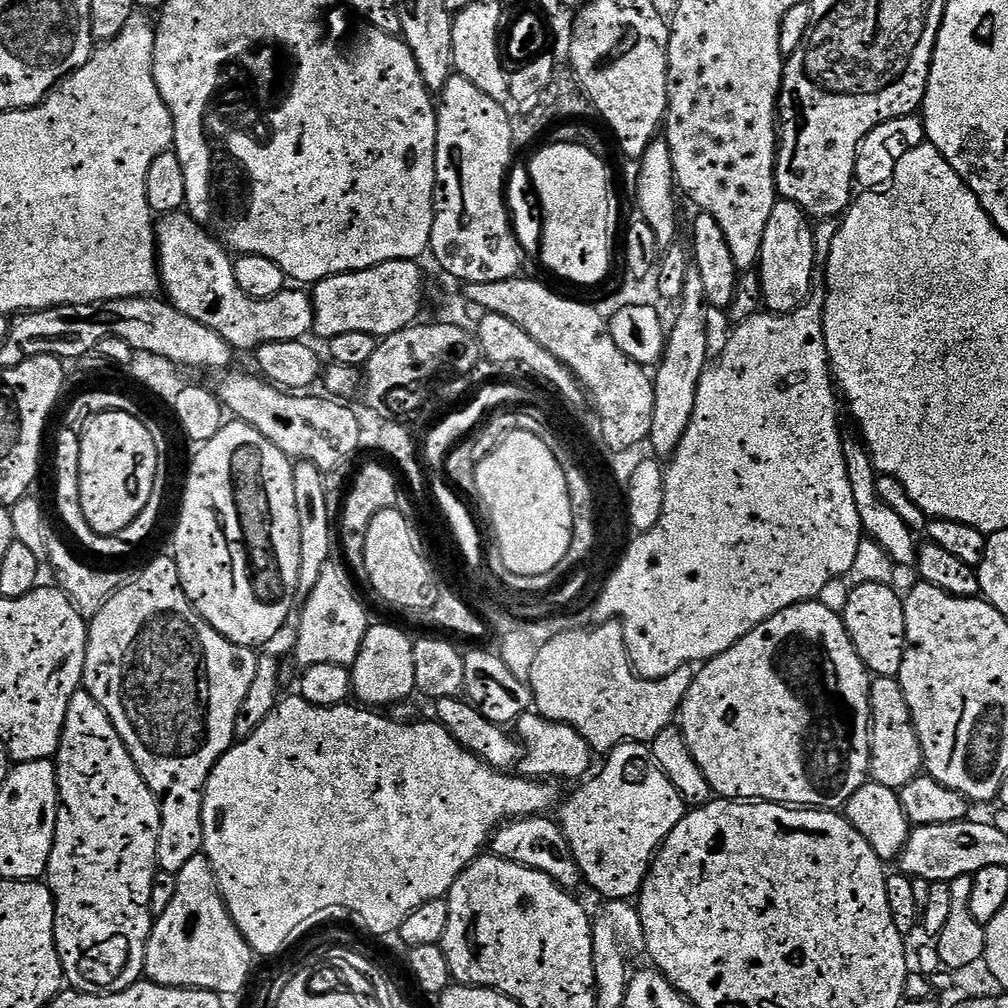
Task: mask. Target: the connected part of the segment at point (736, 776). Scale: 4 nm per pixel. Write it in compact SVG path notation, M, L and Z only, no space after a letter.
M764 620L756 628L747 632L739 642L730 646L721 656L715 656L713 660L707 661L703 665L701 672L695 673L690 690L686 694L683 704L680 705L678 713L678 724L684 733L684 741L688 744L690 754L698 762L700 769L704 771L704 777L708 780L708 785L712 788L717 797L744 802L771 802L774 804L783 804L785 806L803 806L807 800L820 800L816 796L816 791L812 785L809 765L806 763L806 738L804 737L804 724L808 724L808 716L804 716L804 708L792 700L792 692L772 676L772 668L768 668L768 656L772 656L772 648L776 648L776 636L784 636L784 628L788 628L792 620L780 620L780 628L772 628L772 624Z

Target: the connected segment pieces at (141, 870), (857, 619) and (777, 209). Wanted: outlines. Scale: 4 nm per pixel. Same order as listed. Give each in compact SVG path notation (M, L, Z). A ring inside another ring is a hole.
M81 690L70 698L70 706L64 723L64 733L60 736L60 749L54 757L56 766L56 785L60 787L60 807L56 814L56 833L52 843L52 853L48 859L46 883L52 891L52 900L56 904L56 921L54 922L54 938L56 949L60 955L60 965L64 971L64 979L69 989L85 992L91 996L113 996L127 988L141 983L145 975L144 959L148 949L148 940L152 936L154 913L151 909L152 884L158 871L158 849L160 847L160 801L146 786L140 777L132 755L126 750L118 730L110 722L106 710L98 706L98 702L86 690Z
M857 584L849 591L842 619L852 644L869 673L873 677L899 677L906 638L906 618L901 593L886 584Z
M783 198L777 199L762 238L758 273L760 288L764 291L764 300L776 314L793 312L807 301L814 283L812 271L818 268L816 263L816 237L813 225L803 208Z

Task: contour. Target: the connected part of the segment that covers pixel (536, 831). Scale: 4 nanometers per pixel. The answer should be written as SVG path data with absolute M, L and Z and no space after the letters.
M539 815L517 819L516 821L520 828L514 828L510 823L508 824L512 832L507 832L505 827L501 827L499 830L503 832L504 836L501 836L498 832L495 833L500 837L500 851L496 853L496 856L510 860L513 864L525 864L528 868L544 872L561 888L574 890L575 895L585 909L593 910L592 908L598 906L600 908L602 897L595 889L585 883L585 876L580 871L579 862L577 862L575 854L568 844L568 840L564 835L564 829L555 819L544 819L548 818Z

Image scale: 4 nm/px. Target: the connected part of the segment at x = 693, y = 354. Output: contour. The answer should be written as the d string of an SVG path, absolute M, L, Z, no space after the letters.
M694 264L687 270L685 284L680 299L680 312L676 322L670 328L665 352L654 374L653 392L655 394L654 410L652 411L651 430L649 432L649 445L657 457L668 458L675 452L685 430L688 429L689 420L693 414L693 406L696 401L697 383L701 374L707 367L708 338L706 336L706 322L704 320L705 286L702 276Z

